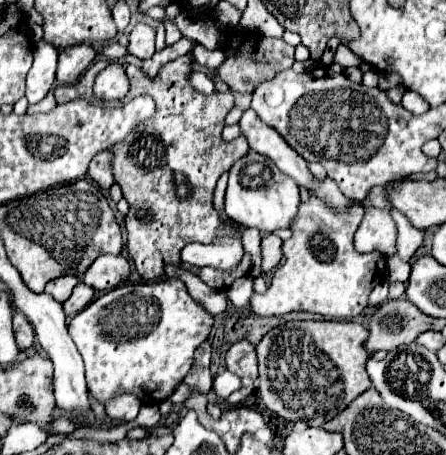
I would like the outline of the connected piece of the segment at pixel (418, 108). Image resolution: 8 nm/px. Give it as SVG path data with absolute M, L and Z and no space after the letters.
M406 90L402 97L401 105L408 111L420 115L428 111L430 106L420 95L414 91Z

